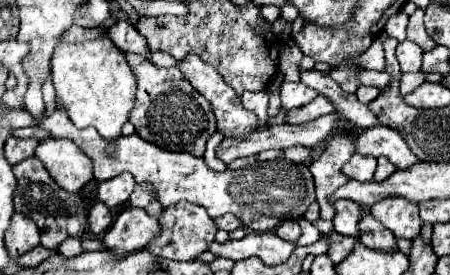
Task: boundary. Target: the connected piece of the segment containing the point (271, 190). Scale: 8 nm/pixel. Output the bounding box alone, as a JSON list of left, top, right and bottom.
[39,106,315,232]

